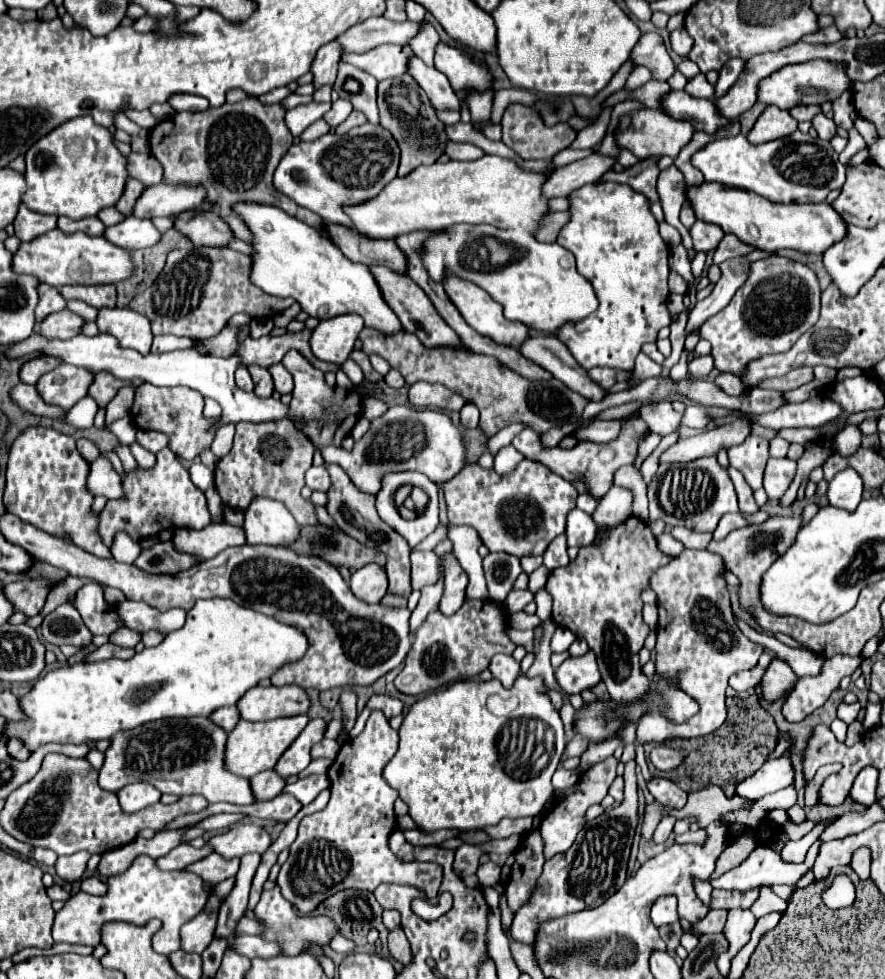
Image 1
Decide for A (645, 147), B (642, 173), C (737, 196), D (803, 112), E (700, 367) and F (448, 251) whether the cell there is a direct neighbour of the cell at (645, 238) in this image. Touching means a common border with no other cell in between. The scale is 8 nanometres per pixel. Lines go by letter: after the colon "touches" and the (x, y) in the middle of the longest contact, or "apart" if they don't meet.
A: apart
B: touches (629, 186)
C: apart
D: apart
E: apart
F: touches (581, 276)

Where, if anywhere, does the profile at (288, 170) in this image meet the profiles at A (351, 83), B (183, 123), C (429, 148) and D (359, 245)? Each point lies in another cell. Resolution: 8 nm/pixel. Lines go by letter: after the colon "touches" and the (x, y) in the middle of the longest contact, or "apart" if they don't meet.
A: touches (372, 124)
B: touches (288, 196)
C: touches (396, 143)
D: touches (338, 223)

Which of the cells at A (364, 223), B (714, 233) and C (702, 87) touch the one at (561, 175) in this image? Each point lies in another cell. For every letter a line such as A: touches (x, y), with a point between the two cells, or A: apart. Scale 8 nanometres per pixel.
A: touches (541, 187)
B: apart
C: apart

